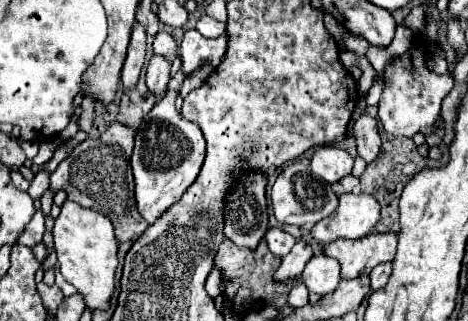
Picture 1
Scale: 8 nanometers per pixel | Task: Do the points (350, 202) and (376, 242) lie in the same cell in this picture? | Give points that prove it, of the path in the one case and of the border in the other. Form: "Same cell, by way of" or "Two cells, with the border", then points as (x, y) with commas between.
Two cells, with the border (324, 246), (327, 243), (337, 241), (337, 239), (360, 239), (361, 237), (366, 237), (367, 235), (369, 235), (369, 233), (374, 232)

